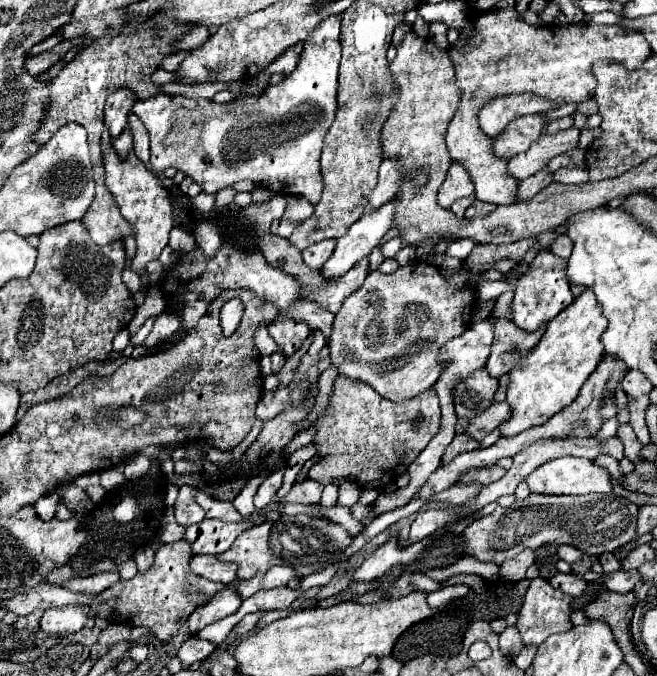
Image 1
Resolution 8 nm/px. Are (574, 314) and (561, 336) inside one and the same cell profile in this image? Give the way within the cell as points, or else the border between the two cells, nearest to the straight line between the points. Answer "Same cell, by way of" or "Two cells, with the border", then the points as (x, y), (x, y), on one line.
Same cell, by way of (571, 337)

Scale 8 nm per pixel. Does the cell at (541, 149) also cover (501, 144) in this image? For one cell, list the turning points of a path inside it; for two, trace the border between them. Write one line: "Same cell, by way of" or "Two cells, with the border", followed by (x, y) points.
Two cells, with the border (507, 161), (510, 158), (512, 158), (512, 156), (518, 155), (520, 152), (525, 152), (537, 139), (539, 139), (539, 137), (544, 132)

